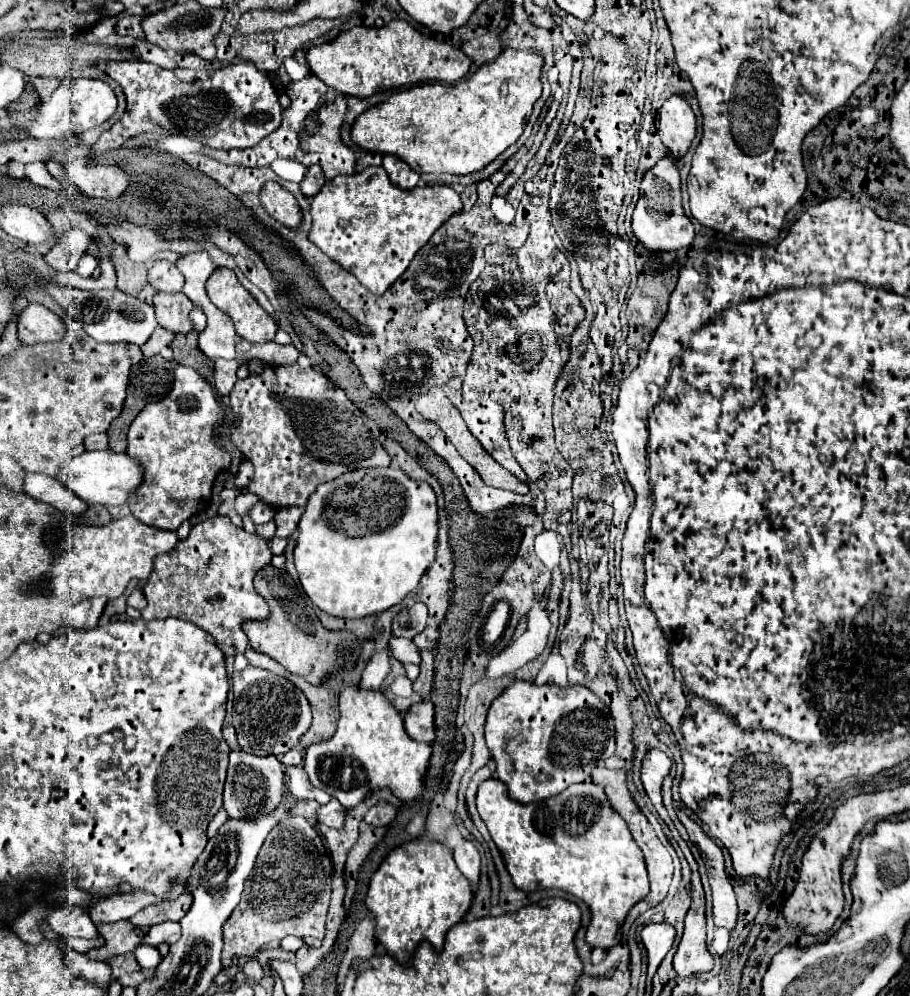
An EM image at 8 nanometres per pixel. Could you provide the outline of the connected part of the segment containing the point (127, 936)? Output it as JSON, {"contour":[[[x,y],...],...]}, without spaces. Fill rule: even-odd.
{"contour":[[[116,921],[116,923],[100,923],[98,933],[104,937],[104,945],[98,949],[90,949],[86,955],[92,961],[106,961],[116,955],[132,953],[140,943],[140,927],[132,925],[130,921]]]}

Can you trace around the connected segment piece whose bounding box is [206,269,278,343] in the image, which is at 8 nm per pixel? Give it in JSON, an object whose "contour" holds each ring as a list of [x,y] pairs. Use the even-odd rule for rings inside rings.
{"contour":[[[216,269],[216,271],[210,275],[208,283],[206,283],[206,291],[208,291],[210,301],[212,301],[218,309],[222,309],[224,313],[228,313],[228,315],[232,317],[232,321],[234,321],[234,325],[236,325],[236,333],[238,333],[242,339],[246,339],[246,341],[250,341],[250,343],[266,343],[266,341],[272,341],[272,339],[274,339],[274,333],[278,331],[276,321],[274,321],[274,319],[256,303],[256,299],[240,285],[240,281],[236,279],[234,271],[230,271],[230,269]]]}

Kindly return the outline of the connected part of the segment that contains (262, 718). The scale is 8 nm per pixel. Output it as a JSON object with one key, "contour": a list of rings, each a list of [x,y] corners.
{"contour":[[[248,665],[244,671],[232,673],[232,691],[234,691],[234,729],[236,729],[240,749],[246,753],[284,755],[310,729],[312,713],[310,713],[308,699],[302,695],[302,691],[298,691],[288,679],[282,679],[280,675],[272,675],[270,671]]]}

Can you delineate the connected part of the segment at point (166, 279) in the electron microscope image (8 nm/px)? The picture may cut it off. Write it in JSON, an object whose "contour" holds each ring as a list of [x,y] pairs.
{"contour":[[[156,261],[154,267],[148,269],[148,283],[156,289],[156,291],[164,291],[164,293],[182,293],[182,273],[178,271],[178,267],[170,261]]]}

